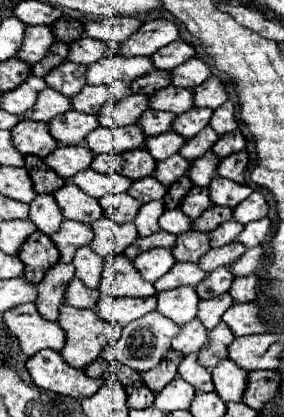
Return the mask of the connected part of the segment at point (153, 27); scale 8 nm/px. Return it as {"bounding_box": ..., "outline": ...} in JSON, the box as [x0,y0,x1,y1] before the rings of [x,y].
{"bounding_box":[111,18,179,56],"outline":[[[157,18],[147,20],[141,30],[137,30],[127,42],[119,44],[117,50],[111,50],[111,54],[121,56],[151,56],[159,48],[175,42],[179,38],[179,28],[175,22]]]}

